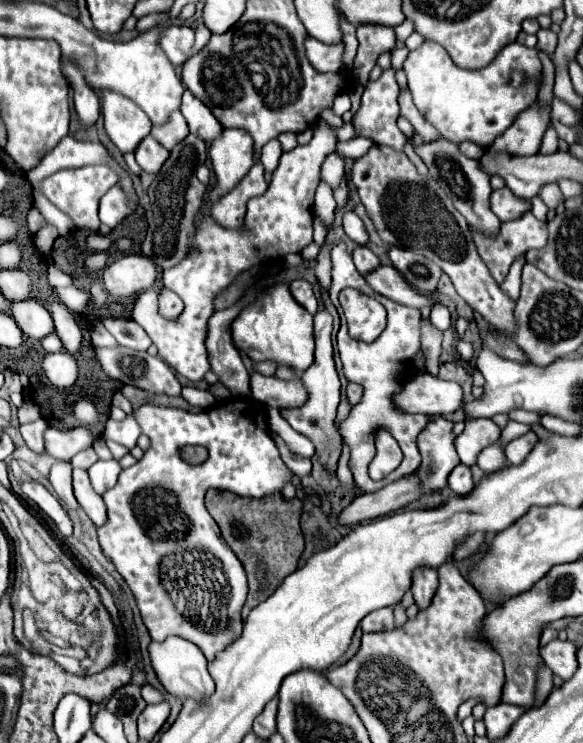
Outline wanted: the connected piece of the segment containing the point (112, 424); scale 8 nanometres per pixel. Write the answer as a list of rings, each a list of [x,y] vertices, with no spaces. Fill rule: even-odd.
[[[128,414],[124,420],[116,422],[116,420],[108,420],[106,428],[104,428],[104,438],[106,440],[114,440],[118,444],[124,444],[126,448],[134,448],[138,436],[142,434],[140,424],[136,422],[134,414]]]

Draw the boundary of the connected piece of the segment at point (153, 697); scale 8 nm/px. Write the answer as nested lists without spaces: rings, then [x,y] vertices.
[[[144,684],[142,686],[142,698],[144,698],[146,704],[156,704],[156,702],[162,702],[164,700],[162,694],[156,688],[152,688],[150,684]]]

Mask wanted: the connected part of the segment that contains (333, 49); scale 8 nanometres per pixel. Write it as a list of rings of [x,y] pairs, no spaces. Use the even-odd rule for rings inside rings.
[[[306,38],[306,56],[318,72],[338,72],[342,68],[344,44],[324,44],[314,38]]]

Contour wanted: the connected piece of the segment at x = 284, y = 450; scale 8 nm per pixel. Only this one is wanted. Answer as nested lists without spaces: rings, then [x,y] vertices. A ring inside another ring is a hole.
[[[272,432],[272,440],[276,442],[276,448],[280,450],[280,458],[284,460],[284,464],[296,474],[296,476],[308,476],[310,474],[310,470],[312,470],[312,462],[310,462],[310,458],[302,458],[302,456],[296,456],[296,454],[292,454],[290,450],[288,450],[288,446],[284,444],[284,440],[278,436],[278,434],[274,434]]]

